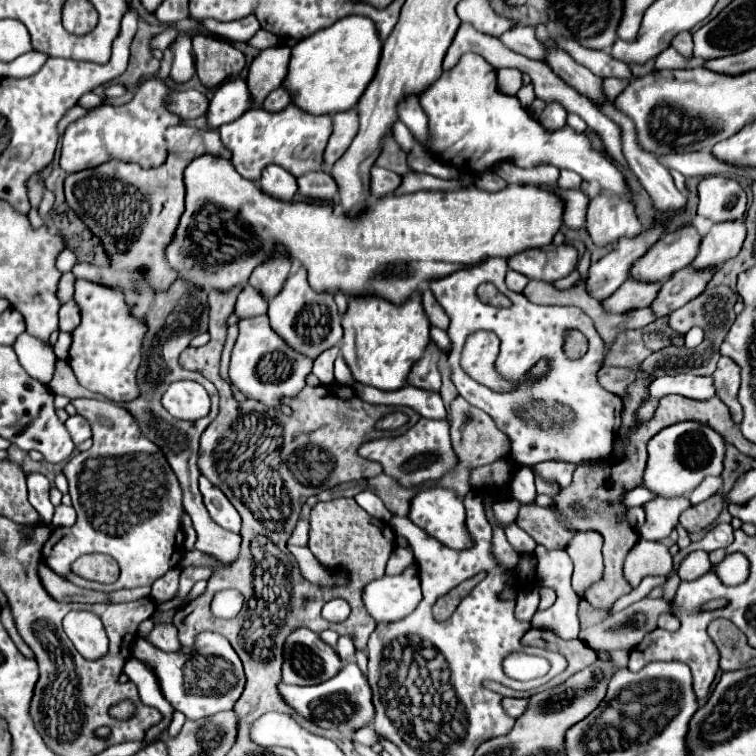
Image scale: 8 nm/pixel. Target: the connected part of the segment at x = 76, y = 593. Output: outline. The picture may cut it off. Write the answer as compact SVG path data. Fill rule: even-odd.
M45 563L39 565L39 577L43 581L43 587L51 597L57 601L79 601L79 603L123 603L123 601L133 601L141 597L149 597L147 587L139 589L127 589L127 591L113 591L113 593L95 593L91 589L81 589L63 577L55 575Z

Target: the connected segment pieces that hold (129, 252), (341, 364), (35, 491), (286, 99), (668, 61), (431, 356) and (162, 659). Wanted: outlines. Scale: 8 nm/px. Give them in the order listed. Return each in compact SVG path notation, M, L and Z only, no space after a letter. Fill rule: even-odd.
M173 125L165 131L167 161L155 169L143 169L135 163L107 161L99 167L77 171L65 179L67 205L85 221L85 225L103 241L111 257L113 269L135 269L145 265L151 273L155 289L167 289L179 279L179 271L171 269L165 249L175 235L179 217L185 209L185 165L203 153L231 159L231 151L223 147L219 131L203 131L189 125Z
M337 357L337 361L335 361L335 381L349 383L349 385L355 383L355 379L351 377L351 371L347 369L347 363L343 361L343 357Z
M29 473L27 475L27 491L29 491L29 503L37 509L43 523L51 523L55 507L49 501L49 481L41 473Z
M279 87L275 89L265 101L263 101L263 109L267 111L281 111L291 103L291 93L287 93L287 89Z
M670 46L655 58L654 69L659 71L662 69L696 68L703 66L705 62L706 60L696 57L685 59Z
M431 341L429 347L423 351L421 361L417 361L411 367L411 373L407 377L407 385L437 393L439 387L441 387L441 377L439 377L439 371L437 371L437 361L439 361L439 347L435 345L435 341Z
M215 631L197 633L191 649L179 649L175 653L159 651L145 639L137 639L131 655L145 663L155 673L163 697L191 721L233 709L235 701L241 697L245 687L241 659L237 657L229 641Z

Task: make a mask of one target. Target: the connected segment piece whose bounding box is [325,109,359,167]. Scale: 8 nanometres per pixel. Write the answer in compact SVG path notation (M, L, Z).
M349 109L349 111L333 115L333 133L331 133L327 149L325 149L325 165L327 167L331 167L347 151L347 147L355 139L357 131L359 131L357 109Z

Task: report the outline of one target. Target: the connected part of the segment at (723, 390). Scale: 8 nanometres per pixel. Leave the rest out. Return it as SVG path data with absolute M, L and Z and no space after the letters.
M721 357L717 371L713 373L713 381L715 381L715 389L717 389L717 397L729 407L731 417L735 423L739 423L743 419L743 407L737 401L737 391L739 391L739 383L741 383L741 369L739 365L735 365L735 361Z

